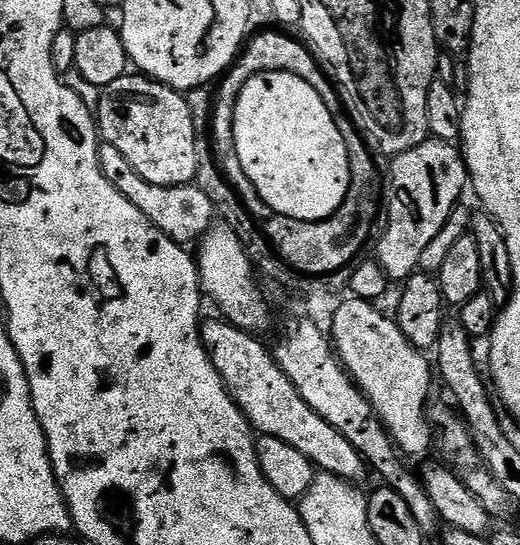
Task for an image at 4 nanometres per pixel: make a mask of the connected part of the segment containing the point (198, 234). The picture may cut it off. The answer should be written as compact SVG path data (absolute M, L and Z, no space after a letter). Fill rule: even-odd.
M103 142L99 146L98 157L104 177L112 181L115 189L124 197L128 197L128 201L132 201L132 205L136 205L136 209L140 209L140 213L148 217L152 226L160 229L160 233L167 235L172 242L183 245L197 244L215 222L214 203L198 188L198 185L184 187L152 185L135 173L132 165L124 161L124 153L120 153L120 149L116 149L116 145L111 143Z

